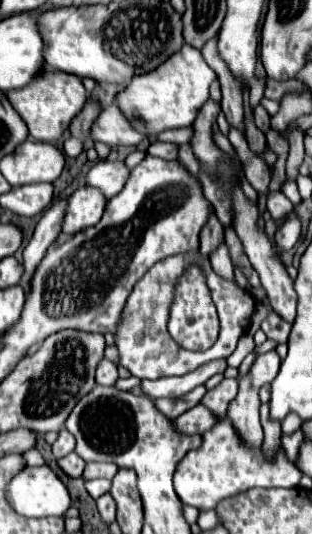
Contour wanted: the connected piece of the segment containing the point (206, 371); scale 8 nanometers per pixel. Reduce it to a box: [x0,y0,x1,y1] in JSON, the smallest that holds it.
[141,361,227,399]

